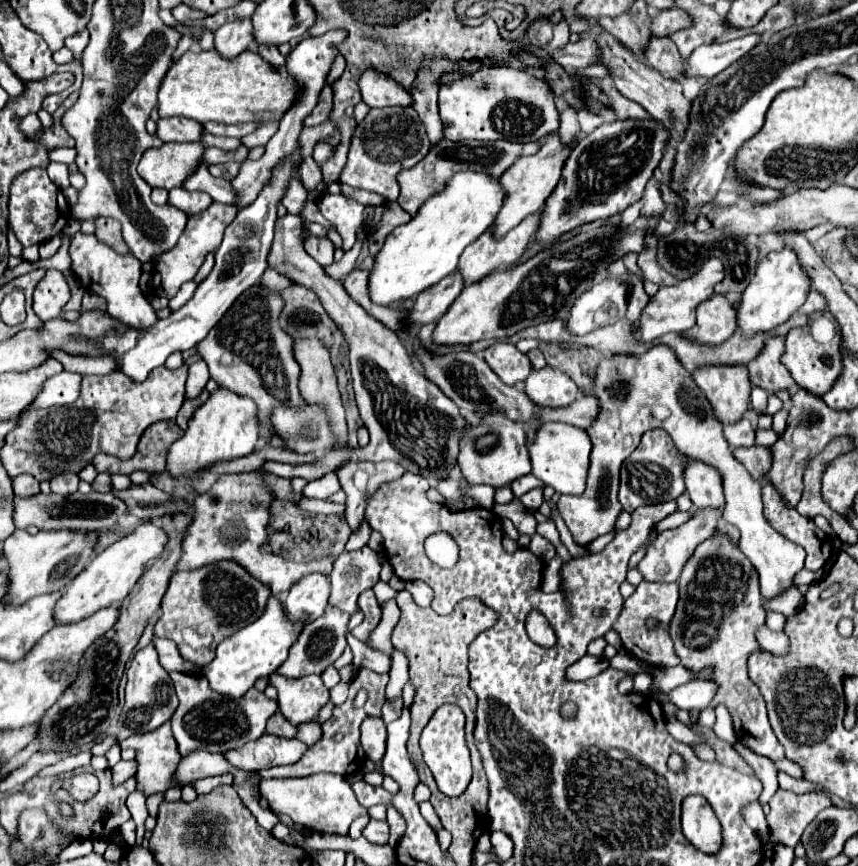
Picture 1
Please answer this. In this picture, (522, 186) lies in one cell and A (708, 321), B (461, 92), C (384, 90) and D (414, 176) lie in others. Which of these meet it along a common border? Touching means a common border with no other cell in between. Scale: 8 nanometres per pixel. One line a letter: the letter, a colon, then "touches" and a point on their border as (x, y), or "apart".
A: apart
B: touches (548, 133)
C: apart
D: touches (518, 158)

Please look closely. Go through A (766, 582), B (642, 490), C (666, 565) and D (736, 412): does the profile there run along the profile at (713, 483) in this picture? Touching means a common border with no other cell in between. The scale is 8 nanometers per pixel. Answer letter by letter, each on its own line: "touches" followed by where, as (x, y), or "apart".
A: touches (719, 475)
B: touches (683, 476)
C: touches (710, 508)
D: apart

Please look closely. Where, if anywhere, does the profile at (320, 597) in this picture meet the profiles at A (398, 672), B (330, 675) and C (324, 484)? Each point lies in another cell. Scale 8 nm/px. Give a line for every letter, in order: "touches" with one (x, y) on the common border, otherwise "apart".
A: apart
B: apart
C: apart

